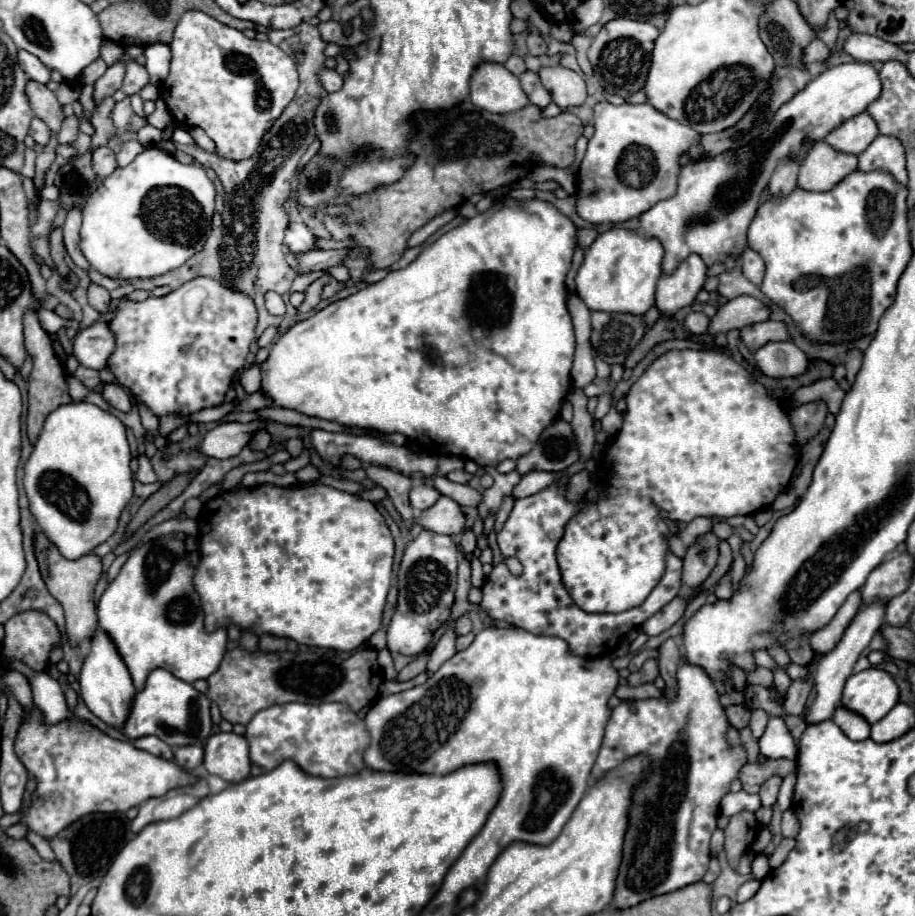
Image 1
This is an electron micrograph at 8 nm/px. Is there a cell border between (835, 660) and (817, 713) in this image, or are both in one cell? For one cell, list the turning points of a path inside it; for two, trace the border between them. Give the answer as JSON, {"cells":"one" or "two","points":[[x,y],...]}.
{"cells":"one","points":[[825,689]]}

